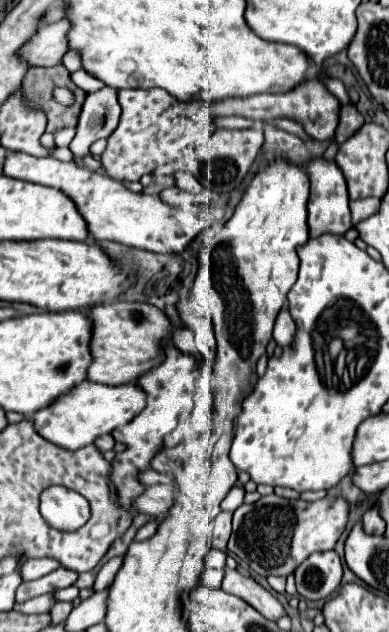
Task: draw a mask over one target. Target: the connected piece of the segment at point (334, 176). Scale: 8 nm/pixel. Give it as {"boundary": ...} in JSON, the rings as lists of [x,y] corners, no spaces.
{"boundary":[[[324,158],[312,160],[304,166],[310,176],[310,200],[308,200],[308,228],[310,238],[318,238],[322,234],[346,234],[352,228],[350,208],[348,208],[348,190],[344,184],[344,176],[338,170],[336,162],[326,162]]]}

